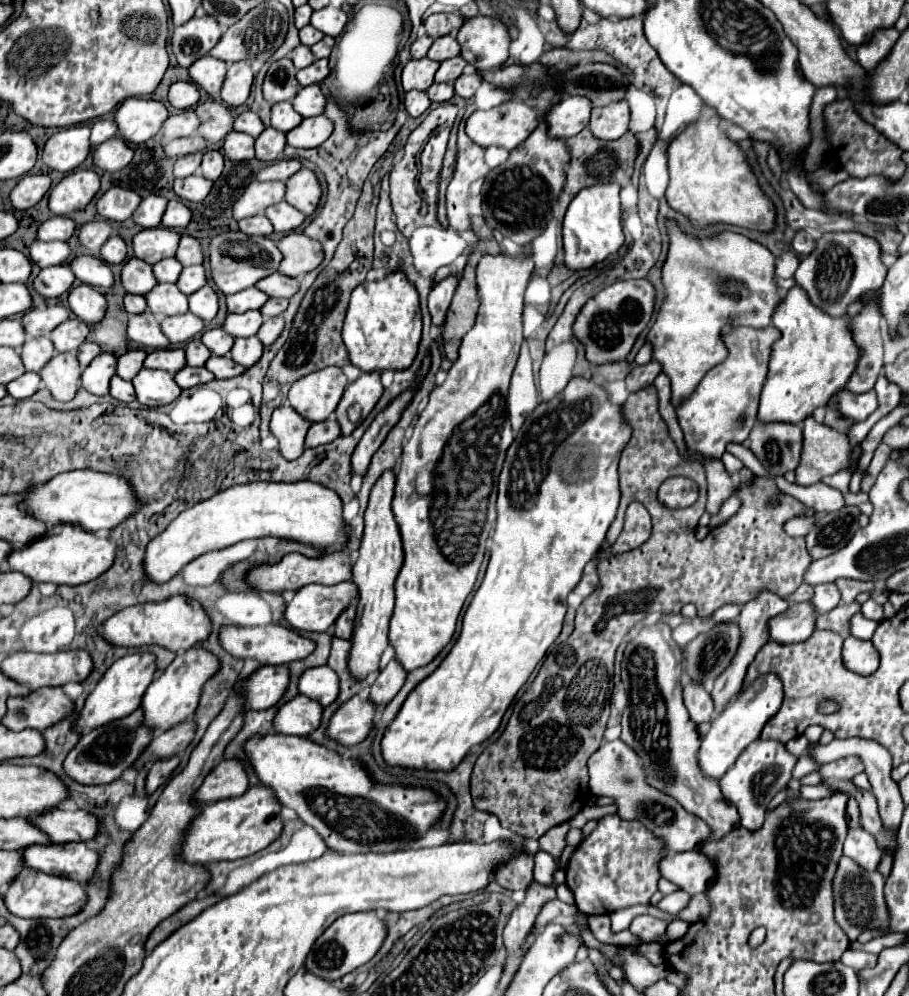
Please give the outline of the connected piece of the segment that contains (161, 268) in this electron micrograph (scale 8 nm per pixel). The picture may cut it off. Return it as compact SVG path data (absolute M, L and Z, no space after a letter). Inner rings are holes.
M161 259L159 263L153 265L153 275L161 281L167 281L167 283L175 283L179 273L181 273L181 263L177 259Z

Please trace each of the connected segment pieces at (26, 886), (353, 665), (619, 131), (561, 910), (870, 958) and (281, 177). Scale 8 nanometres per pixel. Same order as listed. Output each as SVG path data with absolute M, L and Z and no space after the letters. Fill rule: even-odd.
M25 869L9 883L3 899L5 907L17 917L67 917L81 911L85 903L85 891L77 881L71 881L67 877Z
M385 471L371 489L369 505L365 511L365 533L359 547L359 559L353 565L353 583L359 589L359 601L357 601L357 619L351 635L351 649L347 653L347 669L351 677L357 681L367 679L373 671L379 669L379 659L385 647L389 645L387 631L395 603L393 583L401 569L401 557L403 557L399 527L391 513L393 489L395 489L395 473Z
M621 99L613 105L593 109L589 129L593 131L595 137L599 137L603 141L619 139L629 129L629 105L627 105L627 101Z
M553 899L549 903L545 903L545 907L541 907L539 915L537 915L537 923L533 927L533 933L529 935L529 941L533 939L533 935L545 927L549 921L555 921L555 923L561 923L561 925L569 925L573 923L573 907L559 901L559 899Z
M845 951L843 953L843 959L841 959L845 965L853 967L855 971L859 971L859 965L875 965L877 963L877 955L873 953L865 953L865 951Z
M281 159L281 161L275 161L275 163L271 163L271 165L267 165L267 167L263 167L257 175L255 175L255 179L257 181L273 181L273 179L277 179L277 181L287 181L293 173L297 173L301 169L301 163L297 161L297 159Z

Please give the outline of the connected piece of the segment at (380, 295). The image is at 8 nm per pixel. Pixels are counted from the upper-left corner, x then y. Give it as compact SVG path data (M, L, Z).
M389 273L381 281L361 283L349 301L343 341L349 351L351 365L359 367L363 373L373 371L403 371L415 361L417 347L421 339L421 311L419 295L415 287L407 281L405 273Z

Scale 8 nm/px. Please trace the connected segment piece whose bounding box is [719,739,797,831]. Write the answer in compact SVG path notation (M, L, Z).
M753 741L735 761L735 765L721 777L721 793L723 797L733 803L741 815L741 825L749 831L755 831L761 827L765 809L775 797L779 789L783 789L791 781L791 769L795 765L797 757L785 751L785 745L777 741Z

